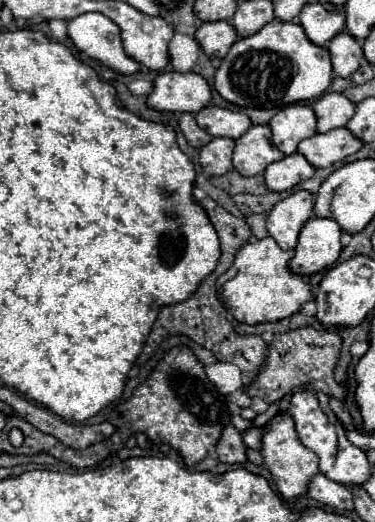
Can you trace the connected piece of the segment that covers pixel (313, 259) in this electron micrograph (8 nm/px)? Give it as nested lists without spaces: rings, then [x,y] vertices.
[[[311,218],[305,222],[305,226],[301,228],[301,234],[299,234],[299,242],[295,246],[295,256],[291,258],[289,262],[289,268],[291,272],[295,274],[303,274],[303,276],[311,276],[315,272],[321,272],[329,266],[333,266],[341,254],[341,226],[333,220],[333,218]]]

